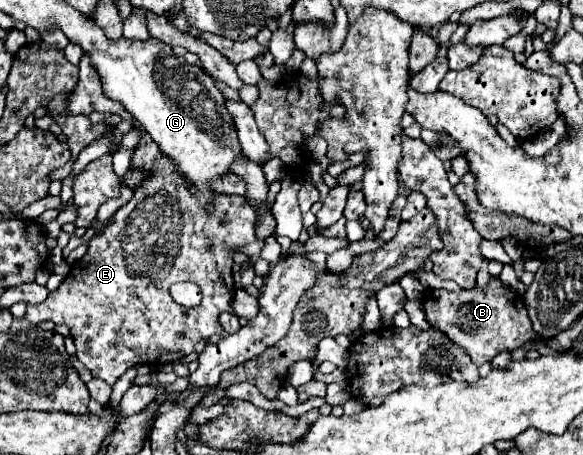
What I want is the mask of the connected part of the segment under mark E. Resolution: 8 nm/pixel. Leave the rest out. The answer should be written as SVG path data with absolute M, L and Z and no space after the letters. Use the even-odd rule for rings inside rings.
M149 134L139 140L139 148L133 154L133 162L147 168L151 176L145 178L145 182L135 190L133 198L115 212L113 222L105 224L103 234L89 240L85 256L77 262L77 268L71 268L63 284L51 292L45 302L35 306L29 304L25 314L31 324L51 320L55 324L69 326L79 362L83 362L95 378L101 378L107 384L115 384L127 368L137 364L175 364L193 354L195 344L201 338L221 334L223 328L219 324L219 314L235 314L231 308L235 292L231 274L233 254L239 246L257 240L255 212L241 196L219 194L219 198L215 198L215 210L203 210L203 206L199 206L199 198L191 194L191 182L187 182L175 170L175 162L171 162L171 158L167 158L159 146L155 146ZM181 280L195 282L201 288L203 300L199 306L185 308L171 298L171 284Z

